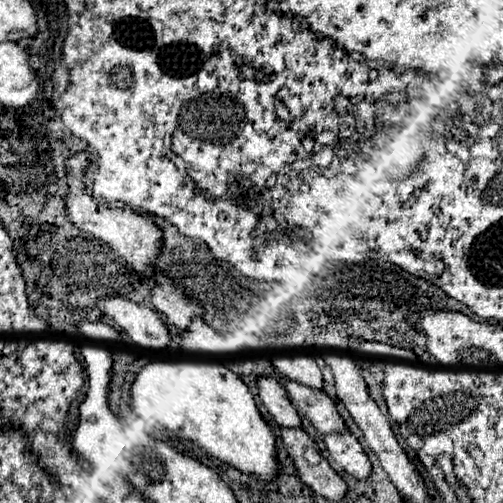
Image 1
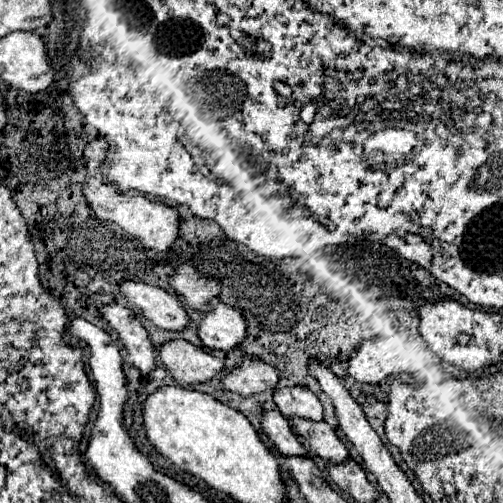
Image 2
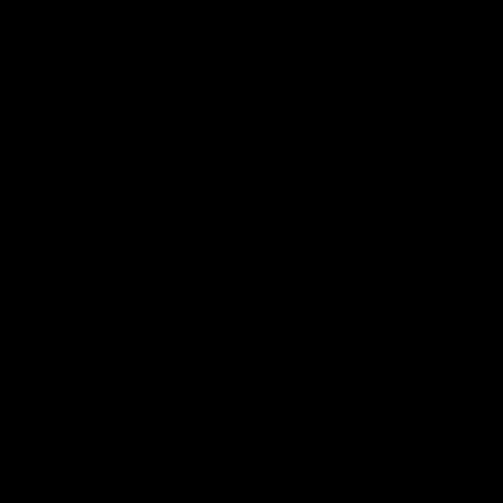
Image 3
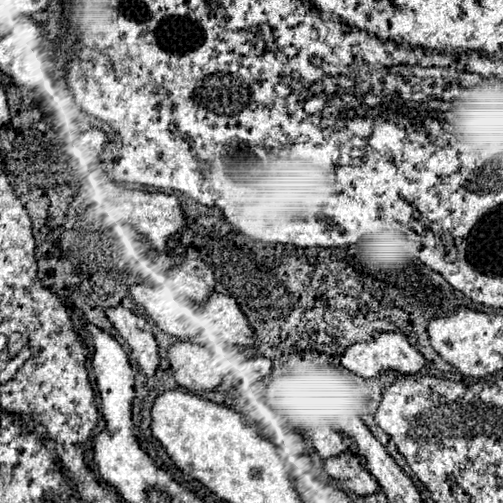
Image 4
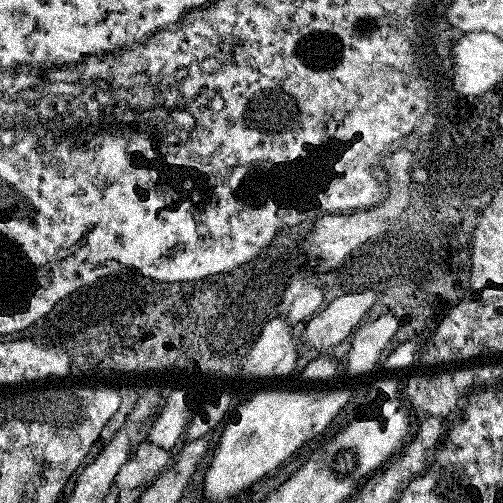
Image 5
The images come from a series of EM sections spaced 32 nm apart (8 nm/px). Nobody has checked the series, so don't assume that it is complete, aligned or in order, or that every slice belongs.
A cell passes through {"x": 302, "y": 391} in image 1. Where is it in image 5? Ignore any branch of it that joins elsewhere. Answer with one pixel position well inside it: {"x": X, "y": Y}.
{"x": 169, "y": 424}

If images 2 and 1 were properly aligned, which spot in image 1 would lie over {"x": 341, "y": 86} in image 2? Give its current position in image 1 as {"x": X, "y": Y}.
{"x": 341, "y": 110}

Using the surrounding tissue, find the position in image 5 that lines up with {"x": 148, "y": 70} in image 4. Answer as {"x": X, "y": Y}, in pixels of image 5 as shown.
{"x": 351, "y": 88}

